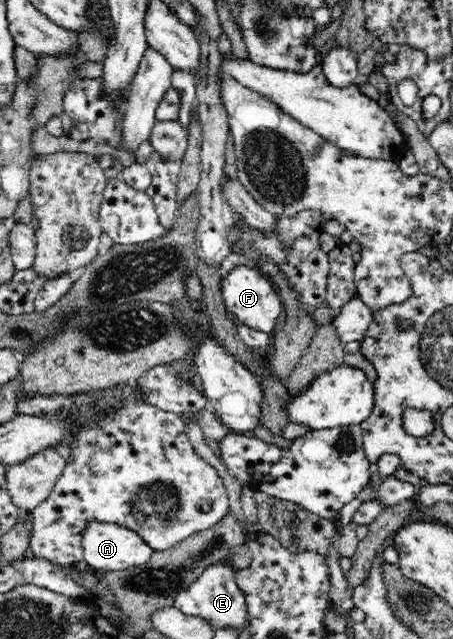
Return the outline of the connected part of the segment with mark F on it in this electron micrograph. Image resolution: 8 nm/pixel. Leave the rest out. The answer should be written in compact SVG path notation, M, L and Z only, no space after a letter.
M236 265L226 277L221 279L221 290L227 309L240 324L247 325L259 332L272 334L278 323L278 317L282 313L283 303L265 275L263 276L262 273L248 265Z

